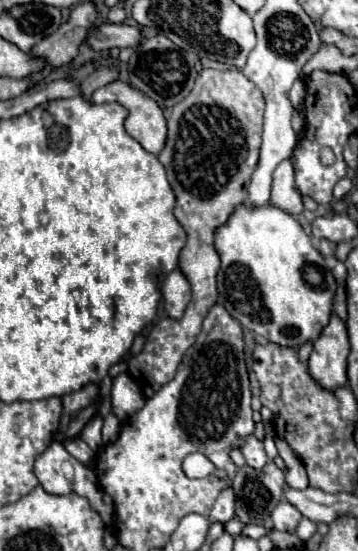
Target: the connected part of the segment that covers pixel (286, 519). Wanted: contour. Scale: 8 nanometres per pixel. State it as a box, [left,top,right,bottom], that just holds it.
[271,499,303,533]

